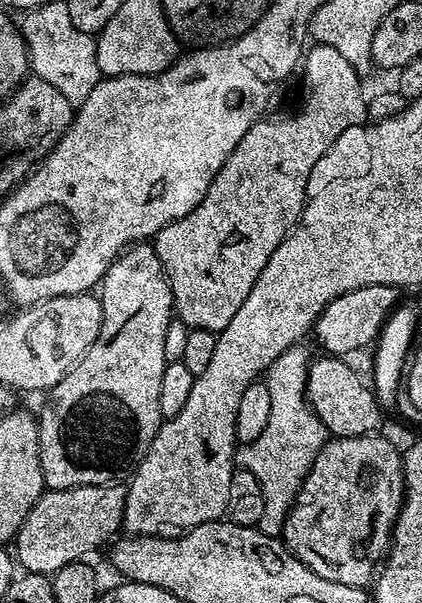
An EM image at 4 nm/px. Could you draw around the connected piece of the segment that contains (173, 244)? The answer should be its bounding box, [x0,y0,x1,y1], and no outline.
[153,44,368,332]

